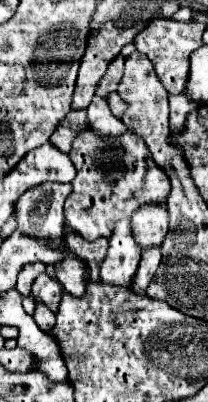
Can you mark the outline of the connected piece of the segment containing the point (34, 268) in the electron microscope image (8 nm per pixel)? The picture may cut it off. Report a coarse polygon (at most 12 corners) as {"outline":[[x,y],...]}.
{"outline":[[30,262],[18,274],[18,292],[30,296],[30,286],[46,270],[42,262]]}

